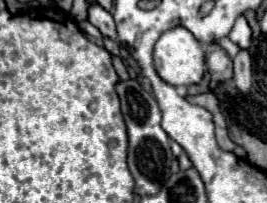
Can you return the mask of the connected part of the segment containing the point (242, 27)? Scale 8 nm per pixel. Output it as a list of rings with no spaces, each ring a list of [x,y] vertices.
[[[239,16],[233,30],[229,32],[229,38],[239,46],[239,48],[249,48],[251,44],[251,28],[245,20],[245,16]]]

